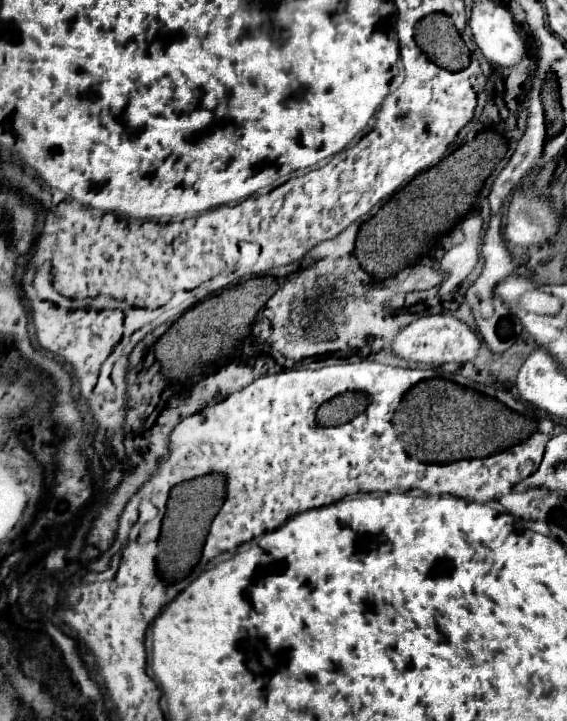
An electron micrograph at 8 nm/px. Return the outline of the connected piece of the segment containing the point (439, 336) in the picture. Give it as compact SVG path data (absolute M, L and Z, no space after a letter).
M424 315L414 323L410 323L408 327L404 327L392 341L394 355L404 357L406 361L412 363L432 363L432 365L472 361L478 349L480 349L478 335L452 315Z

